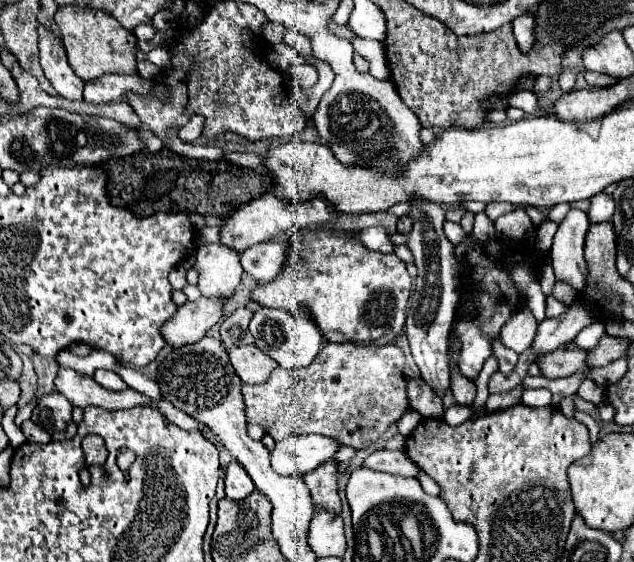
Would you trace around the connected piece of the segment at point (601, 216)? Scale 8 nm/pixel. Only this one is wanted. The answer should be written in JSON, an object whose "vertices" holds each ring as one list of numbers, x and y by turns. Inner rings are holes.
{"vertices":[[595,194,595,198,589,198,591,206,589,206,589,220,593,224,597,222,607,222,613,218,613,210,615,210,615,204,613,204,613,198,611,194]]}

